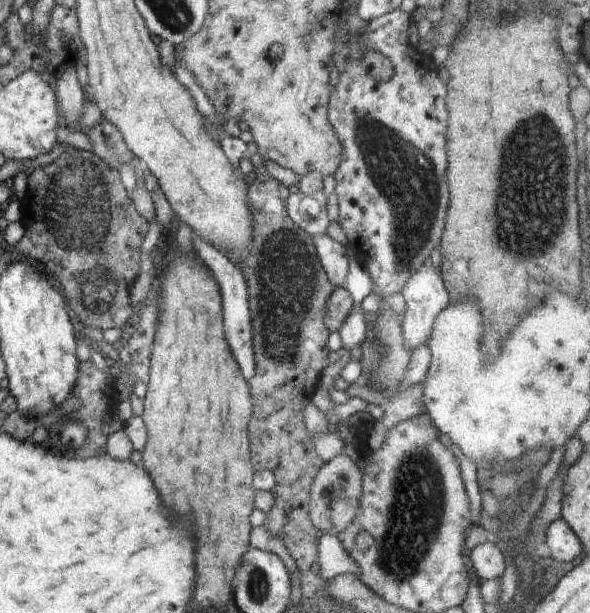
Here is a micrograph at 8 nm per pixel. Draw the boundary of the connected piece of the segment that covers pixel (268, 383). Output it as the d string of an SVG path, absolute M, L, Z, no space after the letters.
M263 170L256 171L256 173L250 178L250 184L248 185L248 208L250 212L254 214L254 224L252 224L252 234L251 241L249 242L249 247L247 252L249 255L245 256L246 264L244 264L244 270L239 270L246 280L246 286L248 286L248 274L250 274L250 290L248 290L248 298L250 298L250 320L252 320L252 338L254 338L254 358L255 358L255 379L252 383L252 388L250 388L250 398L252 398L252 420L250 420L250 428L248 428L248 436L250 436L250 462L254 466L254 470L268 469L274 473L275 476L275 489L272 492L272 497L274 500L274 506L266 512L266 520L264 521L264 528L278 536L280 543L283 547L288 549L292 558L296 561L296 564L301 572L301 591L302 594L314 594L318 588L322 588L323 579L314 573L312 569L312 564L318 560L318 543L319 538L322 533L315 527L312 519L309 515L309 502L311 486L314 482L316 473L322 468L324 464L320 456L314 448L313 438L311 434L306 430L303 421L303 412L305 408L310 404L313 392L316 390L317 380L321 375L321 372L329 365L328 355L329 349L326 345L328 342L329 330L324 324L324 315L327 300L329 296L334 292L335 286L330 282L326 271L321 265L321 260L317 255L316 247L314 246L314 241L312 237L305 233L299 226L297 226L286 212L286 200L290 196L291 192L289 188L283 186L278 180L267 175Z

